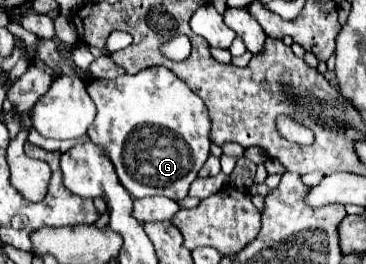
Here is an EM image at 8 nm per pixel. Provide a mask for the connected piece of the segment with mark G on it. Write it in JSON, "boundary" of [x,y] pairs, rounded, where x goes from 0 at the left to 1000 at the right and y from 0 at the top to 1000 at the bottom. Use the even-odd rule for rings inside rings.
{"boundary":[[[407,254],[374,284],[331,284],[320,299],[238,292],[227,307],[265,398],[265,443],[238,511],[292,572],[336,708],[369,754],[423,739],[451,739],[478,761],[505,754],[516,701],[538,678],[538,655],[566,610],[577,557],[577,451],[555,375],[538,367],[478,277],[451,254]]]}

